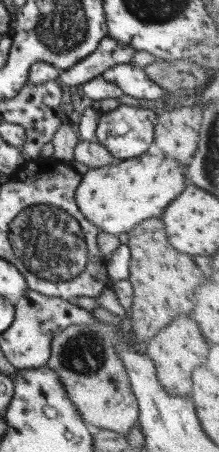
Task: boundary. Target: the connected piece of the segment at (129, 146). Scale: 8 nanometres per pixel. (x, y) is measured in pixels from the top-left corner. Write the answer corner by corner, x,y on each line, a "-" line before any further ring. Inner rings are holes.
118,104
98,115
95,127
96,142
104,146
116,160
137,158
146,154
146,149
153,141
153,129
157,122
157,114
148,108

